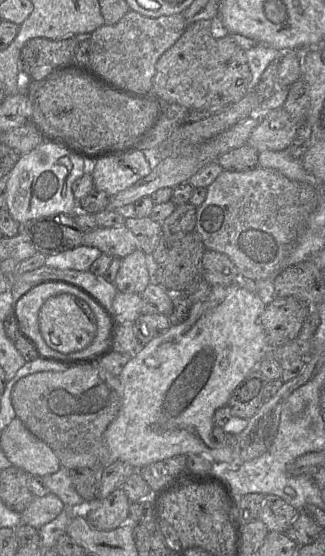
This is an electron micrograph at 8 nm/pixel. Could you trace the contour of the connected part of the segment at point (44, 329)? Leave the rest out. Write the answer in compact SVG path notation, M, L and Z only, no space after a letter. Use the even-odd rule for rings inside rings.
M60 294L47 299L39 311L38 322L46 344L61 353L75 353L88 347L97 332L97 322L91 308L72 294Z

